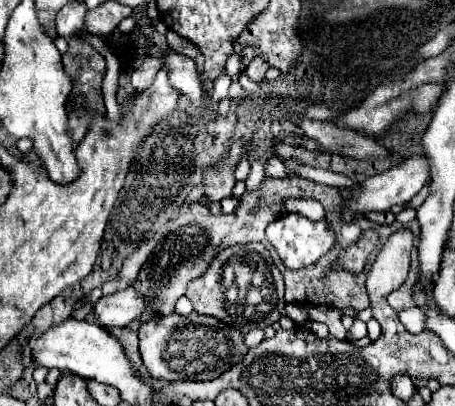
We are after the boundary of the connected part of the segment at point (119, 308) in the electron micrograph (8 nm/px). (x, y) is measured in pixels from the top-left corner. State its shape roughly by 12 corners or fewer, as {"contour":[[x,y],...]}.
{"contour":[[130,286],[102,296],[94,314],[104,328],[138,320],[150,298]]}

